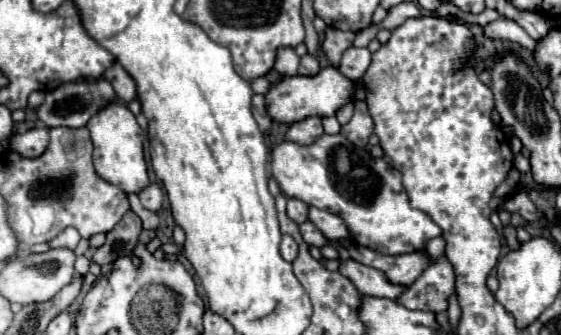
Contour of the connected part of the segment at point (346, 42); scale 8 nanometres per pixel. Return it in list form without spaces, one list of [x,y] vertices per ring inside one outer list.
[[[328,27],[324,31],[324,41],[322,41],[322,51],[326,55],[326,59],[330,61],[332,67],[338,67],[340,65],[340,59],[342,59],[342,53],[352,47],[352,41],[354,41],[354,33],[348,33],[348,31],[338,31],[338,29],[332,29]]]

